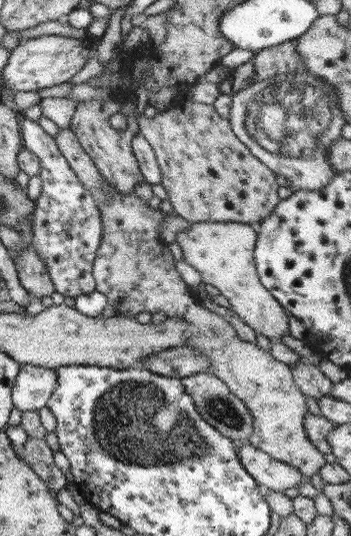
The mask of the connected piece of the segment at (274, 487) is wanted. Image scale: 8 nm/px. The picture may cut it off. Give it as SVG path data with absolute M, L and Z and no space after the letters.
M242 446L237 455L244 467L257 484L267 486L272 491L283 491L286 488L298 488L306 482L301 472L291 464L272 458L254 446Z

